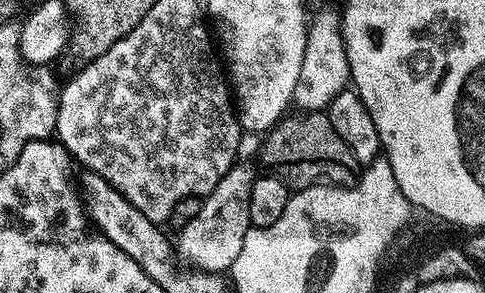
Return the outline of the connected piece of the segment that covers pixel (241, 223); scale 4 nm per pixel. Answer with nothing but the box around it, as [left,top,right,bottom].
[173,161,257,272]

